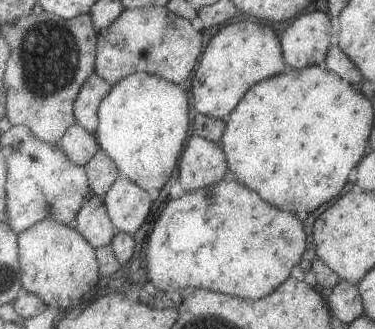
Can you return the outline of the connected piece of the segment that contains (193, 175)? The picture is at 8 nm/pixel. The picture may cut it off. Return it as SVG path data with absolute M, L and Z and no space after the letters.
M191 135L182 162L179 162L178 178L183 190L200 190L230 176L229 160L221 143Z

